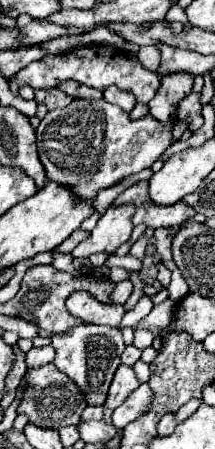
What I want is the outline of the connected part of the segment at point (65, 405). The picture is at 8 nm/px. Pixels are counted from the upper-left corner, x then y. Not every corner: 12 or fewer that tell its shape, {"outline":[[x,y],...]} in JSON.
{"outline":[[53,364],[27,370],[17,408],[59,430],[87,406],[79,386]]}

